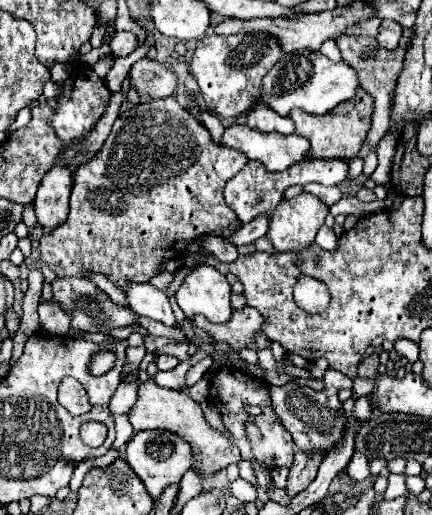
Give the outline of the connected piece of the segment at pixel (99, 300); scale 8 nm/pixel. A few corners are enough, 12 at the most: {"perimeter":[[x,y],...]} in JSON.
{"perimeter":[[56,278],[52,302],[76,330],[140,326],[88,278]]}

